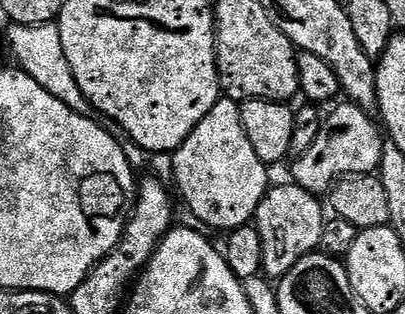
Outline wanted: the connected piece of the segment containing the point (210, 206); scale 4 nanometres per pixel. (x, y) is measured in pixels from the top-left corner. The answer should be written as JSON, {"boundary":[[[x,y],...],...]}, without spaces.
{"boundary":[[[222,98],[211,106],[195,130],[172,153],[173,180],[185,204],[209,228],[246,227],[256,217],[257,207],[271,187],[270,169],[255,154],[243,134],[241,106]]]}

